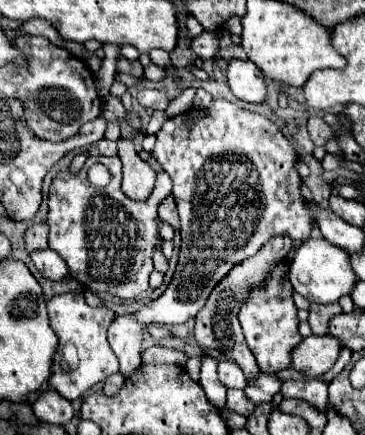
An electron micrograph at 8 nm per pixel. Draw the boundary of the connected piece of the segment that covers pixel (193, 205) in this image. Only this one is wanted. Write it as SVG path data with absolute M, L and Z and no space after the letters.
M218 97L206 109L190 109L168 119L156 133L156 139L158 141L154 147L154 159L174 183L172 195L182 223L182 249L168 289L156 301L150 301L146 307L142 307L138 313L116 317L108 329L108 343L120 361L120 373L124 377L128 377L142 365L140 343L142 329L146 325L176 325L188 321L190 317L196 317L212 289L228 275L232 267L256 255L274 235L288 235L294 241L306 241L316 225L312 213L306 209L306 199L300 191L302 179L296 171L298 155L274 121L258 113L240 109L228 99Z

